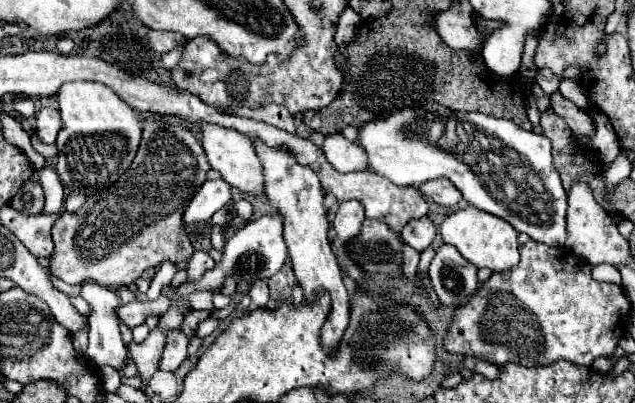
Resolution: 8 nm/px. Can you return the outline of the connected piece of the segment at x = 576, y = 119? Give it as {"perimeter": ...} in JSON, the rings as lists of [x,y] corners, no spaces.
{"perimeter":[[[557,90],[553,96],[551,96],[551,108],[569,124],[569,128],[573,130],[575,136],[585,136],[585,138],[593,138],[595,134],[595,126],[593,126],[593,120],[591,116],[577,108],[573,102],[569,102],[567,98],[563,98],[563,94]]]}

